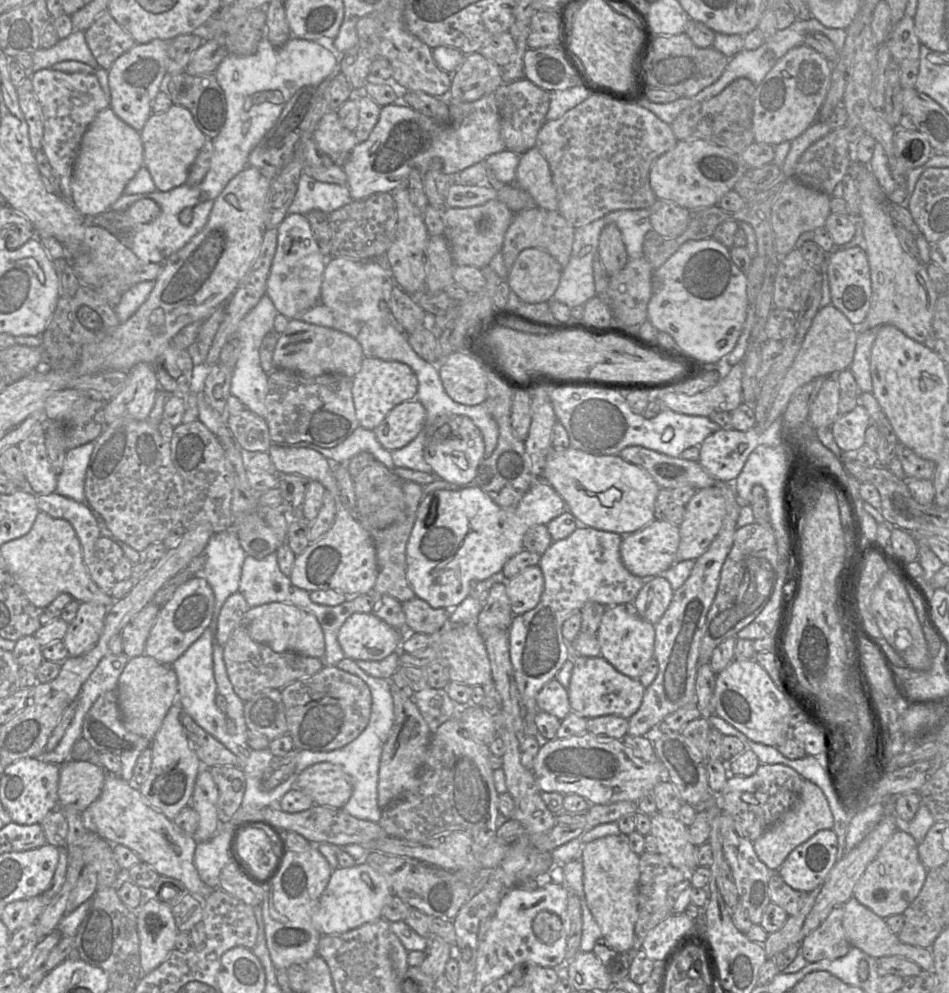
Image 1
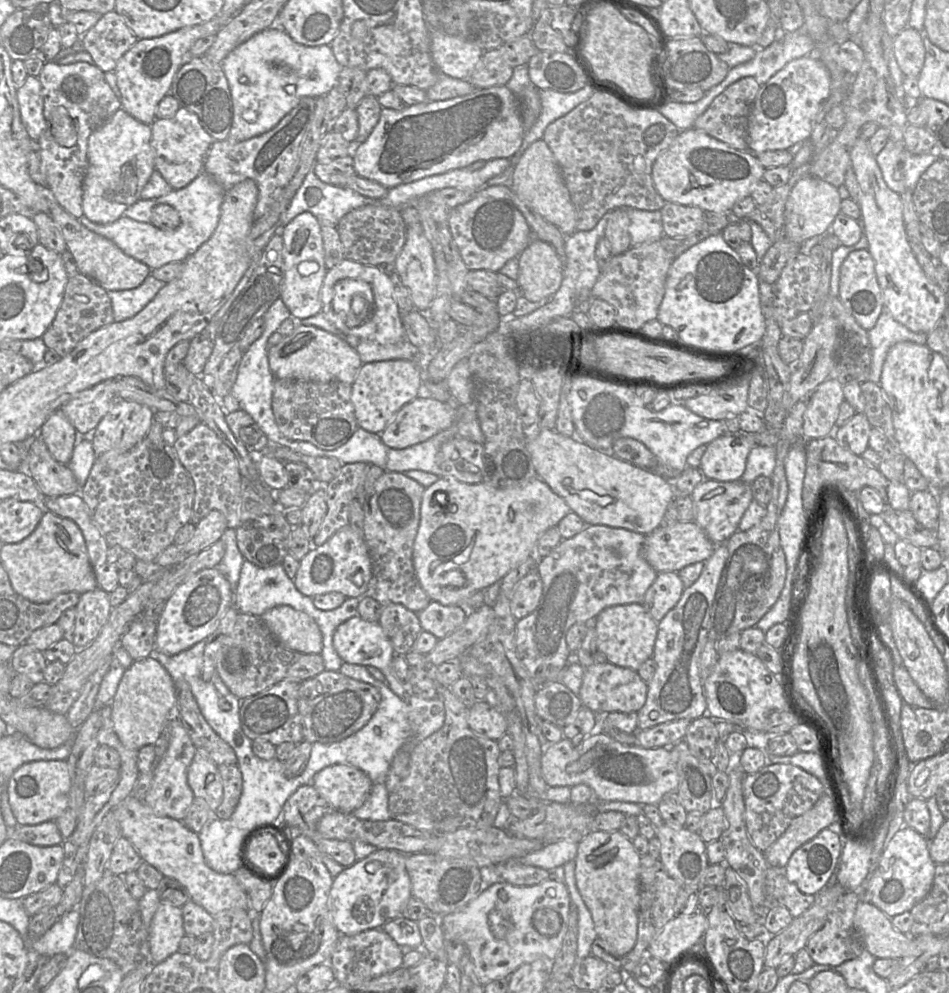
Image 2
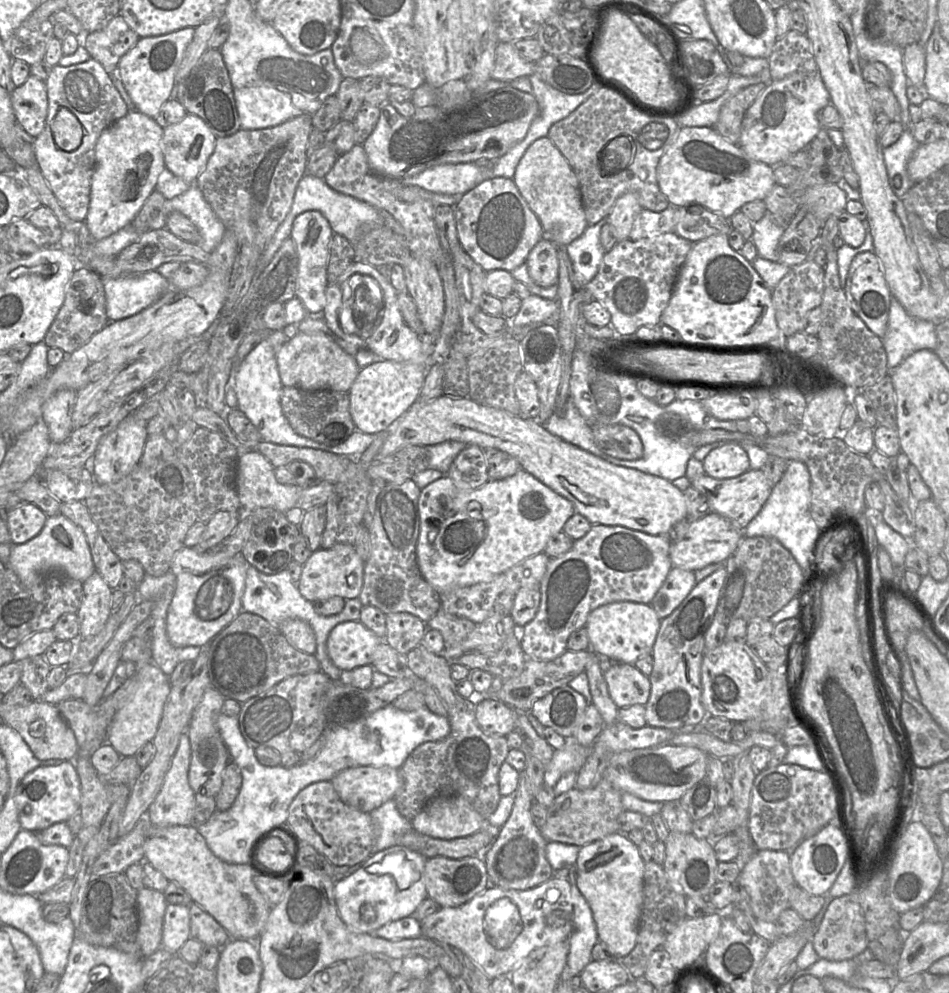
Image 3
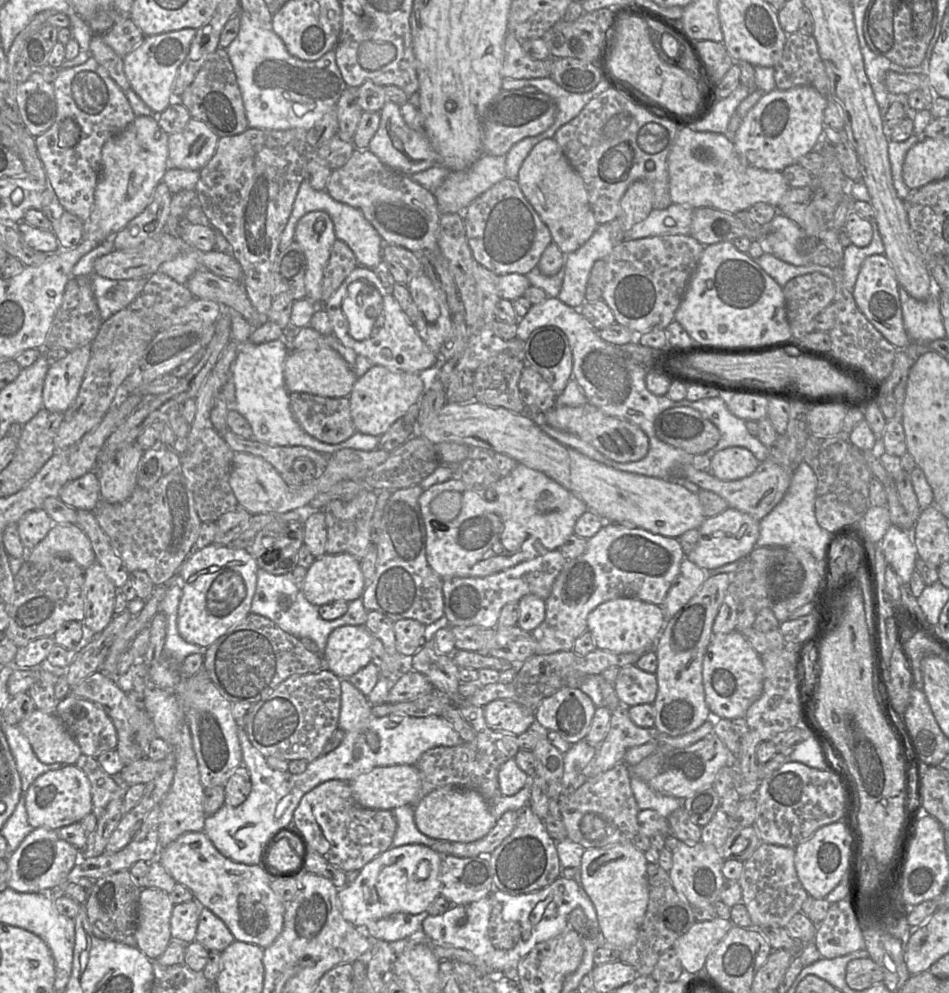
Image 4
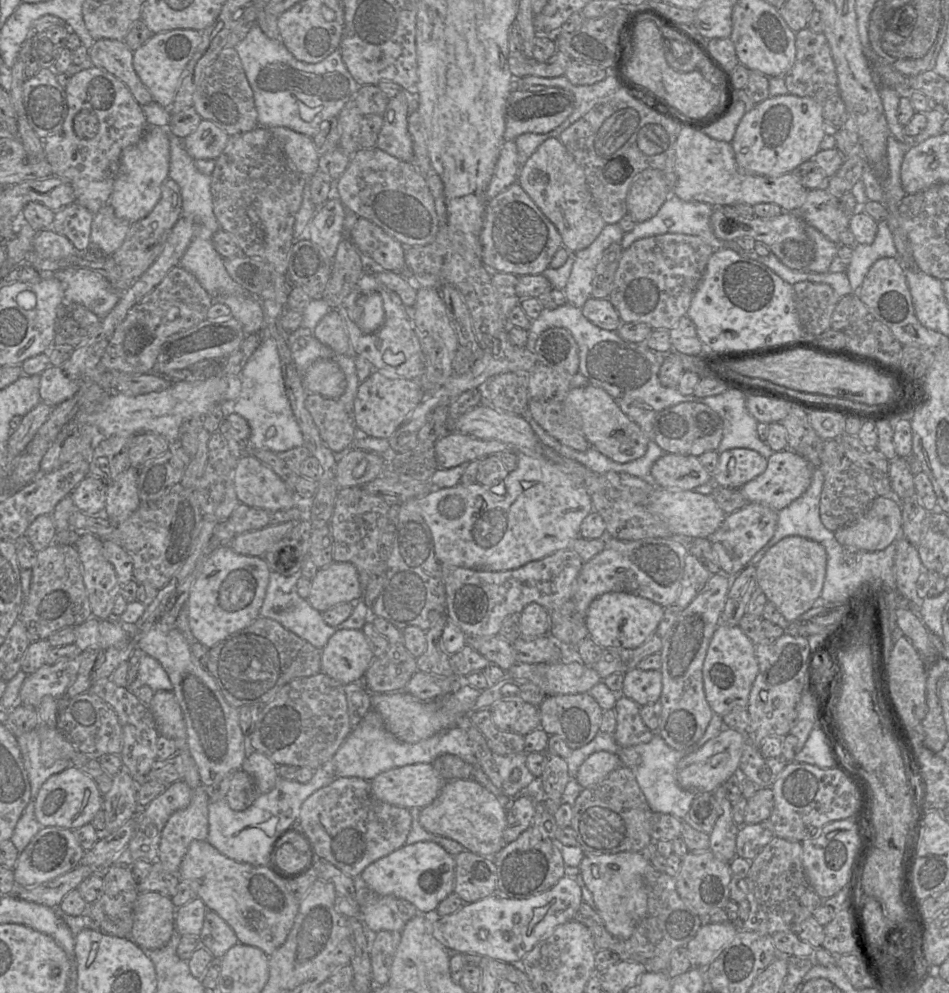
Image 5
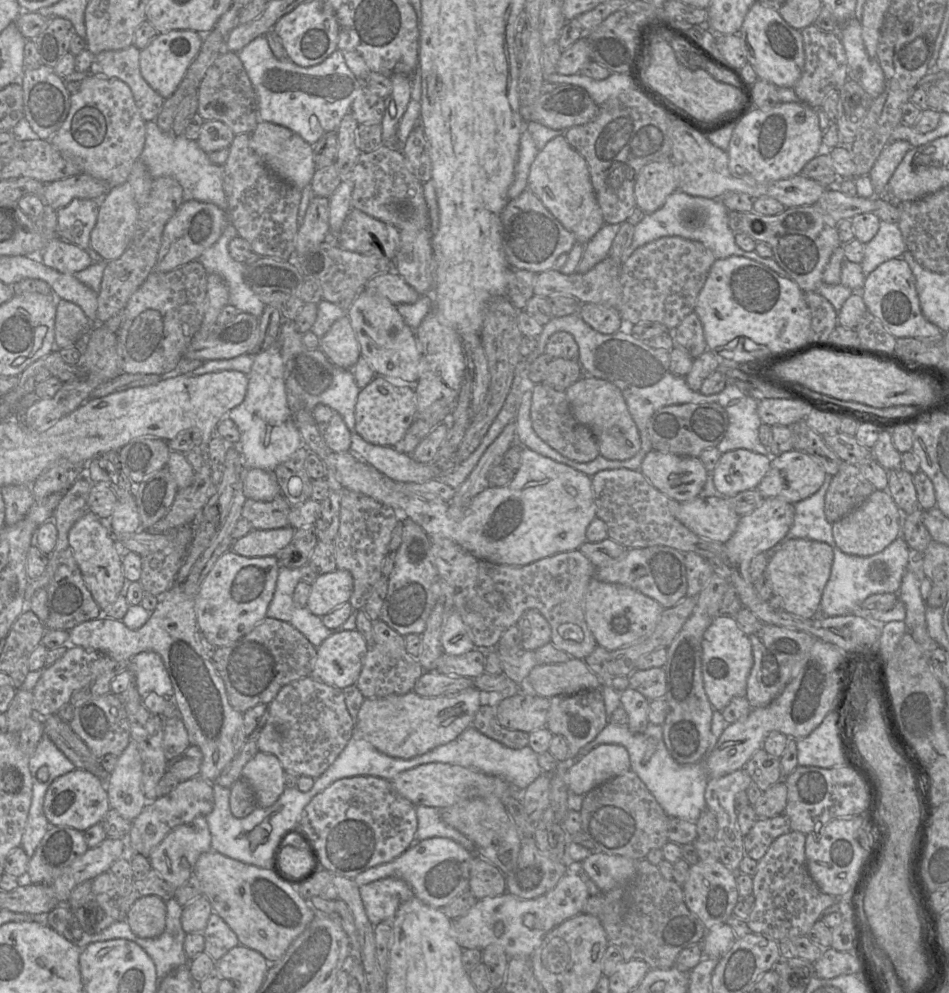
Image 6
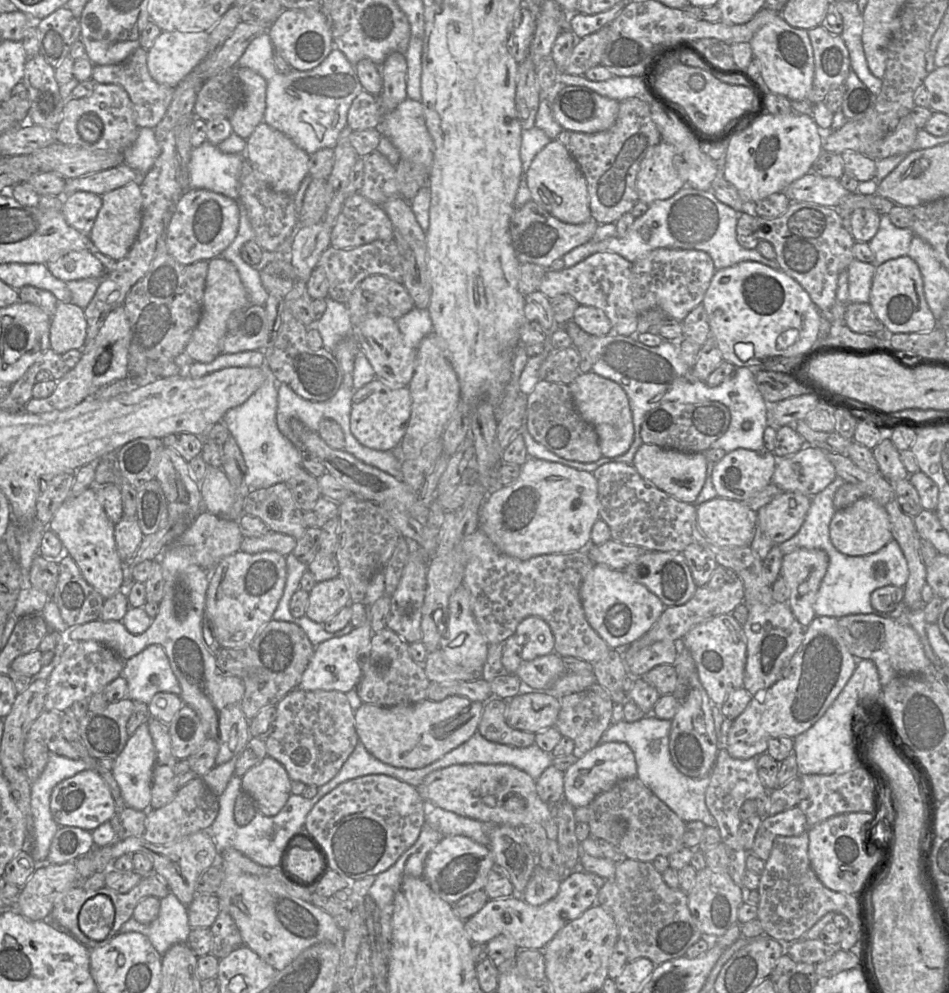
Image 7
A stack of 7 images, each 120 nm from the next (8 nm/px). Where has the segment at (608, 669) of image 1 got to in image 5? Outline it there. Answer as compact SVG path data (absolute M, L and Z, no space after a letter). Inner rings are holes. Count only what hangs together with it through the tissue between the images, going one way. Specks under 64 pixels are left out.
M633 668L624 674L623 695L639 706L659 701L662 692L662 673L660 670L641 670Z

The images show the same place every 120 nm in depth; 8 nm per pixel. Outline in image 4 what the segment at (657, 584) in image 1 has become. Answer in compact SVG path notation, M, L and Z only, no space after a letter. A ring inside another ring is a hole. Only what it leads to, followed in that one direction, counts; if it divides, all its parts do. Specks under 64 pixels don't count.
M685 557L660 605L666 618L673 617L696 594L705 580L704 570Z

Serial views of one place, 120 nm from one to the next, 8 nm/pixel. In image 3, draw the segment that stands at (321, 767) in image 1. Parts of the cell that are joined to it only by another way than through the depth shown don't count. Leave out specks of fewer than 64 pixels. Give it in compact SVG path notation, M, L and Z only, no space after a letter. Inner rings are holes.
M359 766L340 771L331 783L343 803L370 813L394 799L402 786L402 779L399 769Z

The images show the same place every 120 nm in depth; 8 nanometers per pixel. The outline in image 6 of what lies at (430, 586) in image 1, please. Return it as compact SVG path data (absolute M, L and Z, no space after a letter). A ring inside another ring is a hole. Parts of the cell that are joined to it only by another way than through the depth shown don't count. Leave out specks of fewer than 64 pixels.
M524 446L521 447L521 465L515 471L512 481L503 487L488 487L476 495L462 520L454 520L448 515L447 502L425 501L401 492L399 482L379 472L365 460L356 458L350 451L335 452L334 458L336 479L343 488L364 494L393 508L421 526L429 537L437 535L452 540L476 558L495 564L524 566L560 552L577 550L587 541L586 529L596 517L591 477Z

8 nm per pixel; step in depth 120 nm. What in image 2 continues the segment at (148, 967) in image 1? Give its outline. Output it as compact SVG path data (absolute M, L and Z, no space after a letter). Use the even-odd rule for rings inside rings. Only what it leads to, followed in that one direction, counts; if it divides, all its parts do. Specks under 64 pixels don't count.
M162 901L149 928L152 961L158 964L176 953L185 935L181 908Z

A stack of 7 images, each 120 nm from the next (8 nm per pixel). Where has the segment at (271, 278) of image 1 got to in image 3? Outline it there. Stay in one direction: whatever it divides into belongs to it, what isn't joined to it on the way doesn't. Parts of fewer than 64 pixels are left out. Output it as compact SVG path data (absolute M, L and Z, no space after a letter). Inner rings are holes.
M308 210L299 214L292 225L290 237L296 245L299 259L295 296L303 303L308 314L323 311L326 304L327 261L333 234L328 220L317 210Z

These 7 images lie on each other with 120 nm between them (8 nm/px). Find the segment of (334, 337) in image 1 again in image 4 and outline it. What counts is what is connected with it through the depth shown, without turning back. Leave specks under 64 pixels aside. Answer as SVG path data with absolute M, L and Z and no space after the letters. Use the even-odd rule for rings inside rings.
M330 347L289 352L284 362L286 387L291 392L306 392L323 397L349 397L357 376L343 357Z

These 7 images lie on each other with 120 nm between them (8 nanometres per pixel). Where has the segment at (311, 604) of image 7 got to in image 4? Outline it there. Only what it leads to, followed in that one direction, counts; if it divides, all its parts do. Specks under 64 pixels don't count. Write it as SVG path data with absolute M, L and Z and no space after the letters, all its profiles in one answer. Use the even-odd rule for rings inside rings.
M329 554L315 558L307 569L302 592L305 598L313 605L323 606L334 601L351 602L362 598L366 587L366 580L361 570L360 562L351 554Z

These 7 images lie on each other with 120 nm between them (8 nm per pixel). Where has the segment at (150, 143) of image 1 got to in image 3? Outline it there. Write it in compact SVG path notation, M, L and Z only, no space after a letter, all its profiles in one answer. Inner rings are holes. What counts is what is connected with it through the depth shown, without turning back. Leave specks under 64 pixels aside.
M188 113L179 123L163 129L162 147L166 168L188 184L193 184L212 155L216 140L217 137L202 118Z

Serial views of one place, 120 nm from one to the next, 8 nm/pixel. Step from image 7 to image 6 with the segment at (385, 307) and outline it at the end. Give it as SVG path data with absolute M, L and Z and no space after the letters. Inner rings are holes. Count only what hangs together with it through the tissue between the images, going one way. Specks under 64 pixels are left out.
M396 272L379 273L368 280L365 289L374 289L394 305L414 304L420 295Z

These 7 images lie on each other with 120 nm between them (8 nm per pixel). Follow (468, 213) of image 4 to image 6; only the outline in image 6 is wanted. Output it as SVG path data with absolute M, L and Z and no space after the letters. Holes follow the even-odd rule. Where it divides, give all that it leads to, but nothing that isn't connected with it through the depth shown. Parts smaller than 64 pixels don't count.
M529 189L509 199L501 216L501 238L508 265L513 270L529 270L535 274L550 270L558 256L569 253L577 244L569 232Z

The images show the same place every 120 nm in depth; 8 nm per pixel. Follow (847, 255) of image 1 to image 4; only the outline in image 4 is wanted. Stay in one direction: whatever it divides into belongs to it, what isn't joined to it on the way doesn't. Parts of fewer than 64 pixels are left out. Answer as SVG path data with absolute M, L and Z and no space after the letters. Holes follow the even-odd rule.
M871 255L863 261L852 294L860 311L887 341L897 349L912 345L903 323L899 283L885 255Z

